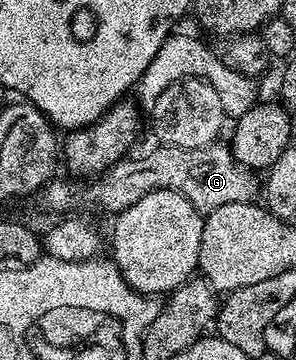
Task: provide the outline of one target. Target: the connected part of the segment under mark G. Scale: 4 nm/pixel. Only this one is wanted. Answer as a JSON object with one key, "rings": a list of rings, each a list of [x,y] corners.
{"rings":[[[215,141],[196,149],[165,145],[155,148],[139,159],[119,159],[101,172],[102,179],[94,179],[91,183],[55,177],[42,188],[40,200],[48,210],[62,211],[58,213],[78,213],[81,207],[99,207],[102,211],[117,213],[136,205],[140,197],[148,197],[153,191],[175,191],[188,197],[198,211],[209,213],[220,209],[220,205],[249,203],[255,198],[254,194],[259,194],[260,183],[254,180],[257,179],[255,172],[237,163],[225,142]]]}

